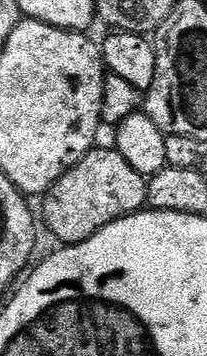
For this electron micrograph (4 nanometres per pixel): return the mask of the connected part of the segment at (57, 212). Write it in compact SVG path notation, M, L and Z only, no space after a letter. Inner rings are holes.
M96 146L85 157L81 157L81 161L63 172L62 177L49 188L46 195L42 196L42 222L43 219L47 222L48 229L60 239L60 244L70 245L85 241L105 225L123 219L126 215L136 215L147 207L148 176L137 173L137 169L133 169L133 165L129 165L129 161L125 161L125 157L121 157L119 151L107 147Z

